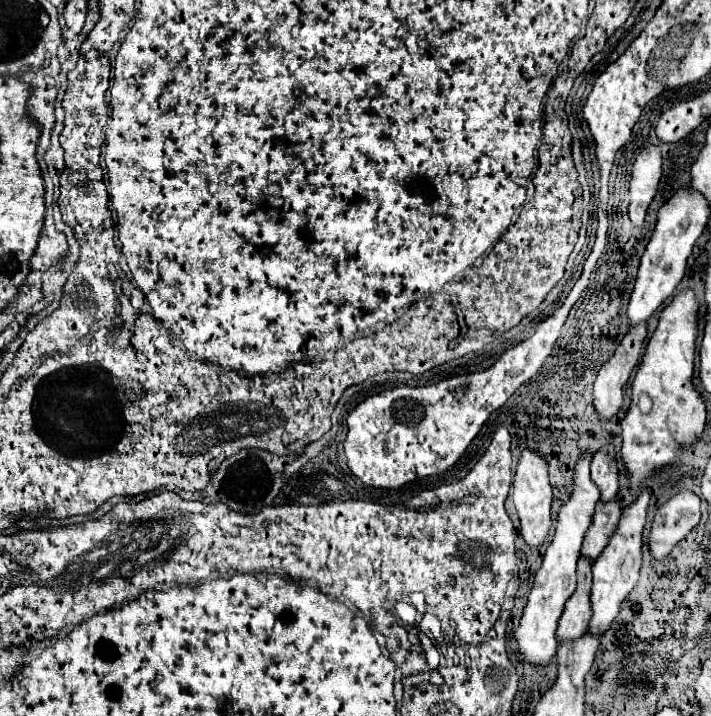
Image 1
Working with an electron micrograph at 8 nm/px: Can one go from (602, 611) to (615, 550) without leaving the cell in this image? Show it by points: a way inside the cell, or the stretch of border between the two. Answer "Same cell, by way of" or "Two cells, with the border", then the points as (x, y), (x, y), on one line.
Same cell, by way of (617, 580)

